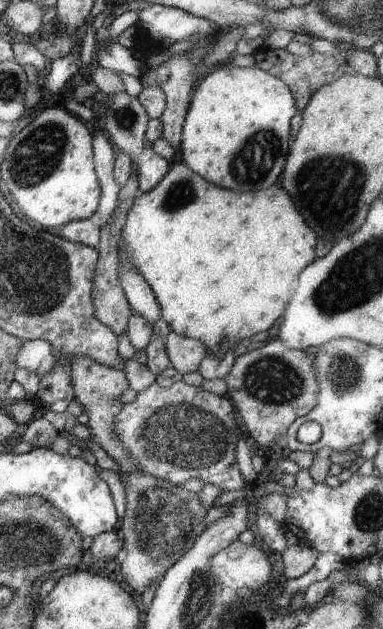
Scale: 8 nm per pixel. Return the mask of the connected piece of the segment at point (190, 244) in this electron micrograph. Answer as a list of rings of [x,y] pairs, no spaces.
[[[175,159],[175,165],[169,167],[169,173],[165,173],[165,177],[161,179],[161,183],[155,185],[155,189],[139,193],[139,197],[135,197],[131,209],[125,215],[125,225],[123,225],[121,235],[123,235],[123,243],[125,243],[125,251],[129,255],[129,261],[139,271],[139,275],[143,275],[143,281],[153,291],[153,295],[157,299],[157,307],[161,311],[161,319],[169,325],[169,331],[175,331],[177,335],[183,335],[187,339],[201,341],[201,345],[209,347],[213,353],[217,353],[223,337],[227,337],[231,345],[247,341],[247,337],[251,337],[259,331],[263,333],[263,331],[271,329],[273,321],[279,319],[281,315],[285,315],[285,307],[289,305],[289,301],[287,301],[289,293],[287,291],[291,289],[291,283],[297,277],[297,273],[303,267],[307,267],[311,261],[315,261],[315,241],[317,241],[315,233],[303,223],[301,215],[291,205],[289,195],[283,189],[269,187],[269,189],[257,191],[257,193],[237,193],[237,191],[219,189],[219,187],[213,187],[209,181],[205,181],[201,175],[193,173],[179,159]]]

